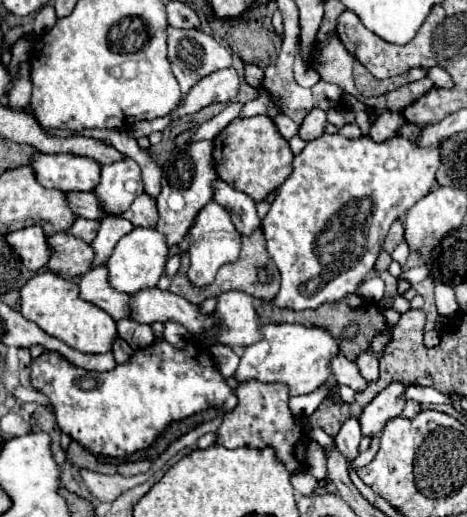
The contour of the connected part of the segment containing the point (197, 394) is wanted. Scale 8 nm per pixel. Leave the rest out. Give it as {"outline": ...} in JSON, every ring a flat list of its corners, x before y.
{"outline":[[167,341,153,343,107,373,79,369,49,351,31,361,31,385,49,399,63,433,89,453,109,457,147,449,173,421,209,407,231,411,237,405,237,397,213,363,209,349,195,341,189,341,185,349,175,349]]}

